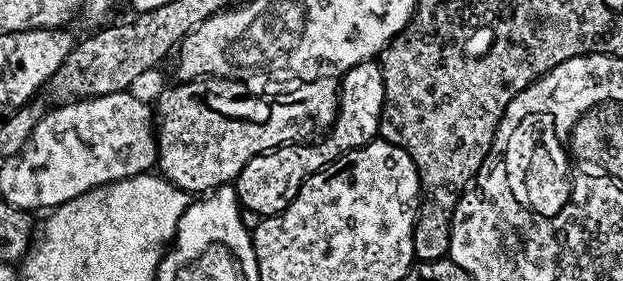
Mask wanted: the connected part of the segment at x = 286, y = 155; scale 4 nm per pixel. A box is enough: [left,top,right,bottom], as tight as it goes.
[234,61,384,216]

